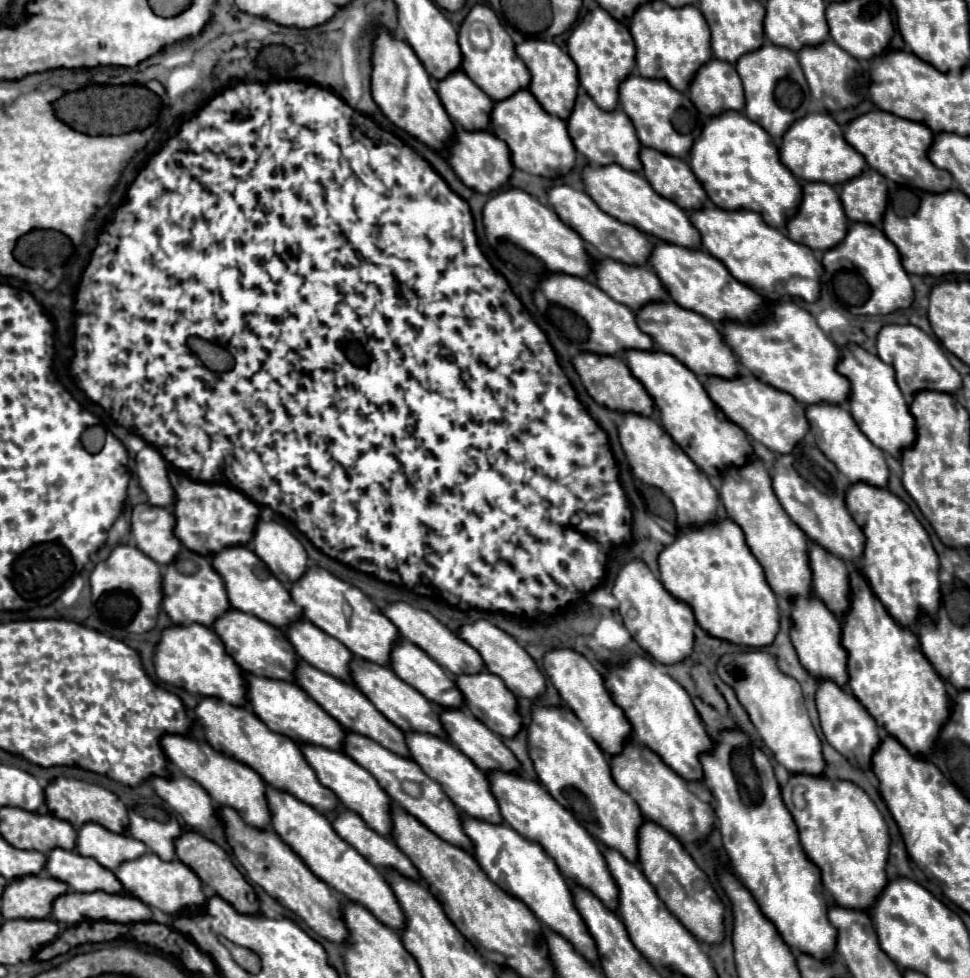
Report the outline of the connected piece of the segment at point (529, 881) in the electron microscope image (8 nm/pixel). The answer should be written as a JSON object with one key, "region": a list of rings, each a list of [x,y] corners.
{"region":[[[461,817],[461,825],[465,835],[473,843],[473,855],[479,861],[479,865],[487,871],[487,875],[509,895],[521,899],[535,917],[541,919],[545,927],[559,933],[567,941],[575,945],[575,949],[589,961],[597,961],[597,951],[593,945],[593,939],[589,931],[585,931],[585,923],[581,923],[581,915],[577,915],[577,909],[573,905],[571,889],[565,877],[559,873],[555,861],[543,851],[539,843],[533,843],[513,831],[507,823],[489,823],[475,817]]]}

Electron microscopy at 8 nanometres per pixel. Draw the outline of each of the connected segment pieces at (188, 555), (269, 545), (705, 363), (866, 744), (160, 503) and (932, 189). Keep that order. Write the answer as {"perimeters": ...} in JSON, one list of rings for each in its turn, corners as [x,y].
{"perimeters":[[[[183,549],[177,555],[177,559],[163,569],[161,587],[163,587],[163,609],[177,625],[187,623],[211,625],[213,619],[217,619],[217,615],[229,609],[223,579],[217,575],[217,571],[213,571],[211,561],[207,557],[201,557],[189,549]]],[[[259,521],[253,535],[253,551],[283,583],[295,583],[307,569],[307,553],[293,533],[277,521]]],[[[653,301],[637,309],[635,317],[637,317],[639,329],[653,339],[655,349],[673,355],[683,365],[687,365],[693,373],[701,377],[717,375],[725,379],[733,379],[739,375],[739,365],[733,351],[725,347],[725,341],[721,339],[719,329],[713,323],[709,323],[703,315],[683,309],[673,301]]],[[[819,679],[819,689],[815,693],[821,731],[825,739],[843,755],[849,759],[853,767],[869,767],[871,765],[871,753],[879,745],[881,737],[877,733],[877,725],[873,717],[853,699],[853,693],[847,687],[839,687],[831,679]]],[[[147,445],[137,453],[135,463],[139,485],[147,493],[149,503],[157,507],[173,507],[173,487],[167,477],[167,461],[161,453]]],[[[875,109],[855,117],[845,129],[845,139],[865,157],[869,167],[879,171],[889,181],[895,181],[899,185],[911,185],[929,193],[943,193],[953,187],[953,177],[949,175],[949,171],[935,167],[927,157],[933,133],[923,123],[907,121],[897,115]]]]}

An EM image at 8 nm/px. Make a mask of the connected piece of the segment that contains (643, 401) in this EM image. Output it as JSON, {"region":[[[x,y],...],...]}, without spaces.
{"region":[[[581,353],[581,355],[575,355],[571,359],[575,371],[579,373],[581,377],[581,383],[583,387],[587,389],[587,393],[603,407],[611,409],[611,411],[619,411],[619,413],[625,413],[625,411],[633,411],[633,413],[639,413],[639,415],[655,415],[655,409],[653,409],[653,399],[649,397],[649,393],[645,391],[645,387],[633,379],[633,373],[629,371],[627,363],[621,359],[621,357],[613,357],[613,355],[593,355],[593,353]]]}

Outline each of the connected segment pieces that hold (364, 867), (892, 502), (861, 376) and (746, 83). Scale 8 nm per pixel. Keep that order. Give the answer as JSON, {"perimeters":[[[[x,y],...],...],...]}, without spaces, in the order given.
{"perimeters":[[[[267,787],[265,797],[271,811],[271,827],[321,881],[325,881],[329,887],[339,891],[349,901],[355,901],[367,907],[387,927],[403,929],[403,911],[395,899],[395,893],[385,881],[385,877],[379,873],[379,869],[375,869],[365,857],[361,857],[349,843],[345,843],[335,833],[335,829],[331,827],[331,821],[321,811],[299,801],[291,793],[279,791],[273,787]]],[[[863,481],[847,489],[845,503],[855,523],[865,533],[861,569],[889,615],[893,615],[897,623],[913,627],[921,611],[935,613],[939,607],[939,559],[927,531],[909,505],[891,491]]],[[[847,343],[841,349],[837,371],[843,377],[847,377],[851,383],[847,405],[859,429],[869,437],[869,441],[879,449],[891,453],[893,457],[899,457],[901,449],[911,447],[915,441],[915,419],[897,387],[893,367],[883,363],[877,355],[865,351],[863,347],[855,343]]],[[[765,41],[763,47],[739,57],[735,69],[745,89],[743,113],[755,123],[761,123],[761,127],[765,127],[765,131],[769,131],[771,137],[779,139],[795,119],[801,119],[803,115],[809,113],[811,105],[809,87],[797,63],[797,55],[793,51]]]]}

